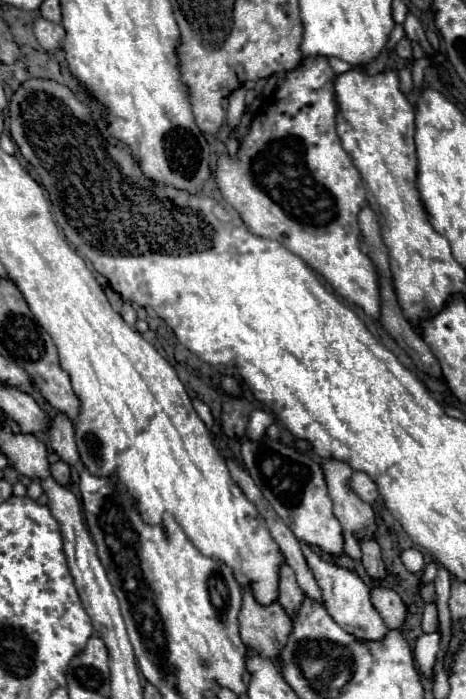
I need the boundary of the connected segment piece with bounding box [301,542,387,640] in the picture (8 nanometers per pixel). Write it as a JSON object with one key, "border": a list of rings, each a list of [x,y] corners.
{"border":[[[301,542],[301,550],[303,550],[303,556],[307,560],[307,566],[311,568],[313,576],[317,580],[317,586],[321,588],[323,604],[325,604],[329,616],[337,624],[341,624],[341,628],[345,628],[347,632],[353,632],[353,636],[357,636],[359,640],[381,640],[381,636],[385,636],[385,632],[387,632],[387,626],[381,620],[381,616],[377,616],[377,610],[373,608],[373,604],[369,600],[369,588],[357,576],[357,572],[353,572],[353,570],[349,570],[345,566],[339,566],[339,564],[335,564],[331,560],[323,560],[305,542]]]}

